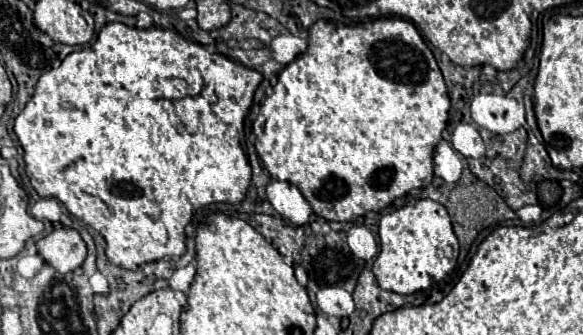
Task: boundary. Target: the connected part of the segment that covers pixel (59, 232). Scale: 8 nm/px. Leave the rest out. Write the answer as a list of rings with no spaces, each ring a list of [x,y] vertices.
[[[57,226],[49,236],[37,242],[39,254],[59,272],[73,272],[87,258],[87,246],[77,230]]]

